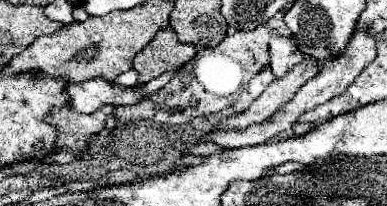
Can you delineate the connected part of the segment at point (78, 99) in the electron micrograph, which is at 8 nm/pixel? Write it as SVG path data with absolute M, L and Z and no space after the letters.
M92 79L86 83L72 83L66 87L68 105L78 113L94 113L104 105L132 105L138 103L138 99L144 99L144 95L136 89L124 89L114 87L112 83L106 83L104 79Z

